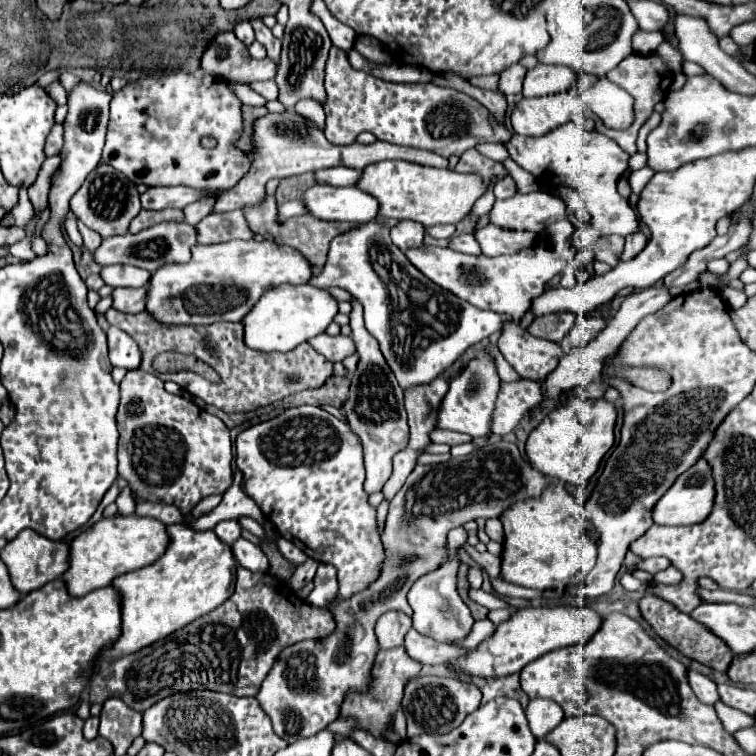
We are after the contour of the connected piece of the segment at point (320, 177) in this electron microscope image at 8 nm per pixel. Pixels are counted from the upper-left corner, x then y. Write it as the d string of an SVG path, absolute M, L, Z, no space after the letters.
M332 167L332 169L320 169L314 173L316 183L322 185L336 185L336 187L346 187L354 185L360 177L358 169L348 169L348 167Z

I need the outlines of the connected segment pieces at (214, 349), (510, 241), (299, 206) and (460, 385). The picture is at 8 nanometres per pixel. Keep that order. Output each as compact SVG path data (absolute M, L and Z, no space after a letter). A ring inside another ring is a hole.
M114 309L106 311L106 319L110 325L122 329L140 347L142 353L142 369L160 377L162 381L174 381L194 397L204 399L208 405L222 409L224 413L246 413L258 407L266 407L274 401L280 401L292 393L304 389L322 387L322 383L332 375L332 363L326 361L310 343L302 343L288 353L260 353L252 351L242 343L242 323L214 323L206 327L192 327L192 325L158 325L152 321L148 313L124 315ZM162 351L176 351L176 353L192 353L210 367L218 371L222 377L220 385L214 385L194 371L180 371L178 375L164 375L152 367L152 359Z
M486 225L484 229L476 231L474 237L478 239L482 253L488 257L518 253L522 249L528 249L530 245L536 245L536 241L538 241L536 233L498 229L496 225Z
M288 201L288 203L278 205L278 221L286 221L286 219L302 215L302 213L306 213L306 207L302 201Z
M482 351L478 355L478 361L476 359L470 361L468 369L464 369L460 373L460 377L456 377L450 383L450 389L448 389L446 397L442 399L442 413L438 413L438 427L436 429L466 433L466 435L470 435L474 439L488 435L498 385L500 385L500 379L498 379L496 367L494 367L488 351Z

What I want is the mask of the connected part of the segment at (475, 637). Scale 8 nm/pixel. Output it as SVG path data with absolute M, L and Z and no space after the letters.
M488 619L476 621L476 623L474 623L474 629L470 631L470 637L466 637L466 641L458 641L458 643L454 643L454 645L456 645L456 647L474 649L474 647L482 641L482 637L490 637L492 633L494 633L494 625L492 625Z

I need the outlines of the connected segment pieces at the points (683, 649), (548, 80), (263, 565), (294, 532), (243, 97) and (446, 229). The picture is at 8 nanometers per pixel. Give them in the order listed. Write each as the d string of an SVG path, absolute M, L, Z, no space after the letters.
M644 595L640 601L638 601L638 607L640 607L640 613L642 617L652 625L652 629L656 631L658 637L662 637L668 645L672 645L676 651L680 651L682 655L686 655L688 659L694 659L702 665L708 665L716 671L726 671L734 653L726 647L726 643L722 643L722 639L718 639L714 633L710 633L710 629L706 629L702 623L690 619L690 615L686 613L680 613L672 603L656 597L656 595Z
M542 65L526 73L524 97L544 97L550 93L564 93L576 85L578 73L564 65Z
M238 539L234 545L232 545L232 553L236 557L236 561L240 561L246 569L250 571L268 571L268 557L262 553L260 547L256 547L254 543L246 541L246 539Z
M300 405L242 431L236 441L236 467L242 471L244 491L256 501L278 535L294 541L308 557L334 565L338 569L340 597L350 597L372 583L380 573L384 553L376 523L376 509L368 503L368 493L364 491L362 445L348 423L322 411L320 407Z
M234 83L232 85L234 93L238 95L238 99L244 103L244 105L250 105L250 107L264 107L266 105L266 99L258 93L254 93L248 85L242 85L242 83Z
M436 225L436 227L426 227L426 233L434 239L450 239L456 231L456 225Z

